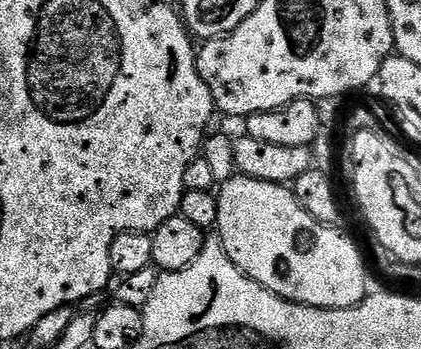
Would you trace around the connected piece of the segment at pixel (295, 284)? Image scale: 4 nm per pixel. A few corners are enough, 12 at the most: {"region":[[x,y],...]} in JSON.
{"region":[[236,174],[217,239],[285,300],[366,299],[362,252],[287,185]]}

